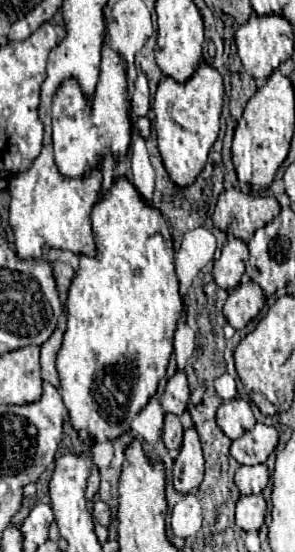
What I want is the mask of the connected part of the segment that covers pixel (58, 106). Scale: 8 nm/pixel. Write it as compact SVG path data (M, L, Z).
M109 38L103 42L101 52L101 76L95 94L89 98L83 94L75 78L61 82L51 104L53 114L53 146L55 162L65 178L85 178L101 162L111 156L115 162L127 156L131 144L131 120L129 120L129 88L125 62L109 46Z

